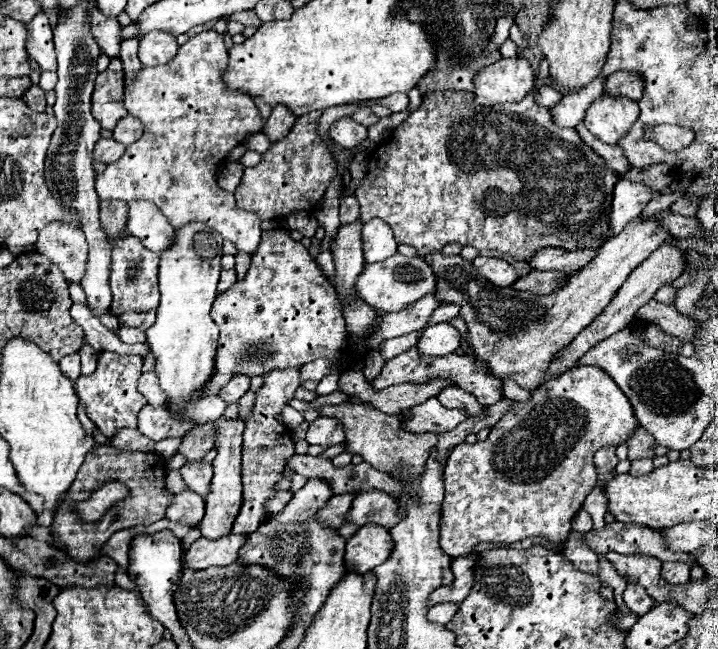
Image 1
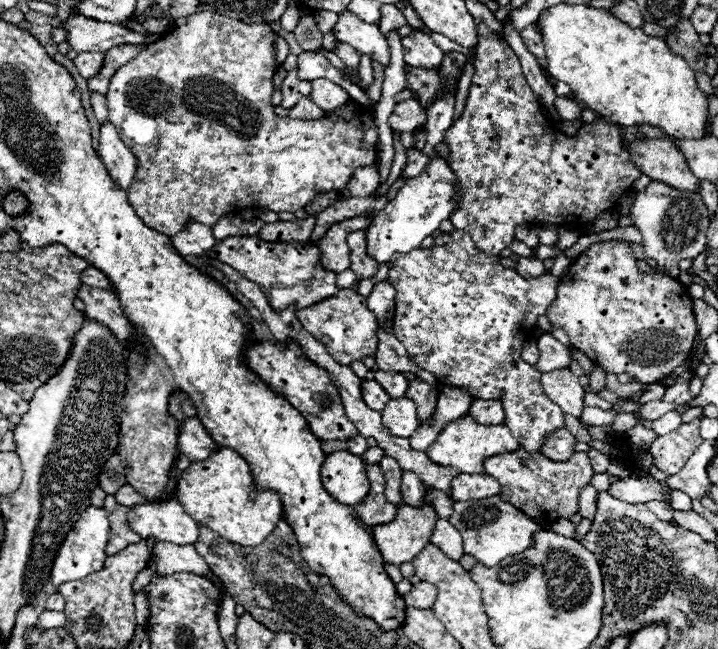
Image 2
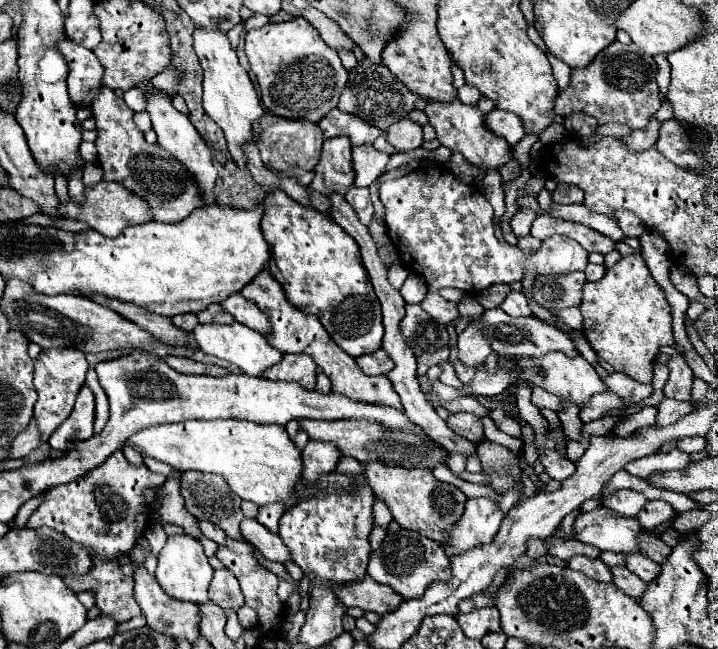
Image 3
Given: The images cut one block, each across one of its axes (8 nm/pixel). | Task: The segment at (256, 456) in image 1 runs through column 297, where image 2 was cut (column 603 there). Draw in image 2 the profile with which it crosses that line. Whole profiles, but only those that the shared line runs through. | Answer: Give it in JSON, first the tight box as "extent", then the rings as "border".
{"extent":[588,366,606,394],"border":[[[594,366],[592,374],[590,374],[588,378],[590,378],[590,384],[588,384],[588,388],[590,388],[594,394],[606,388],[606,372],[604,372],[600,366]]]}

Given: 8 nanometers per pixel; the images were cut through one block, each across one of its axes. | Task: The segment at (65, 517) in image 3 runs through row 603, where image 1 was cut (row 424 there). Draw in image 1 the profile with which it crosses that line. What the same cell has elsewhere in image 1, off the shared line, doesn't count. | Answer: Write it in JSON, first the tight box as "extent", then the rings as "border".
{"extent":[78,352,146,436],"border":[[[100,352],[98,366],[88,376],[78,376],[78,400],[86,408],[86,416],[98,426],[104,436],[112,436],[122,428],[136,428],[136,416],[146,406],[146,398],[136,390],[142,374],[142,356],[122,356],[116,352]]]}

